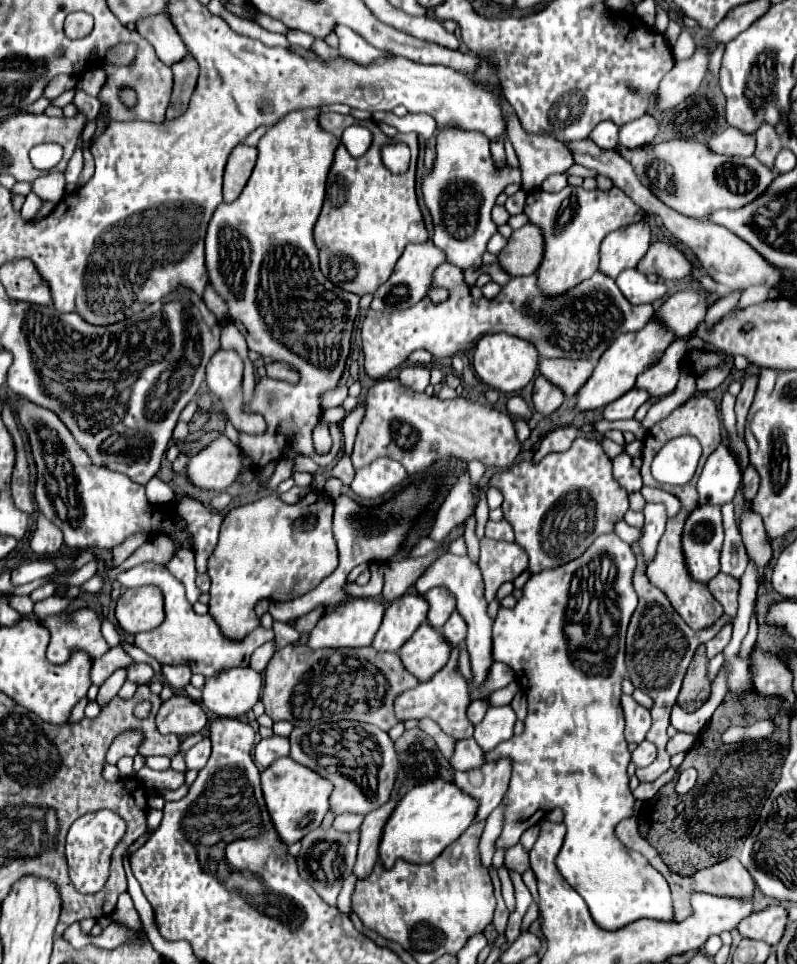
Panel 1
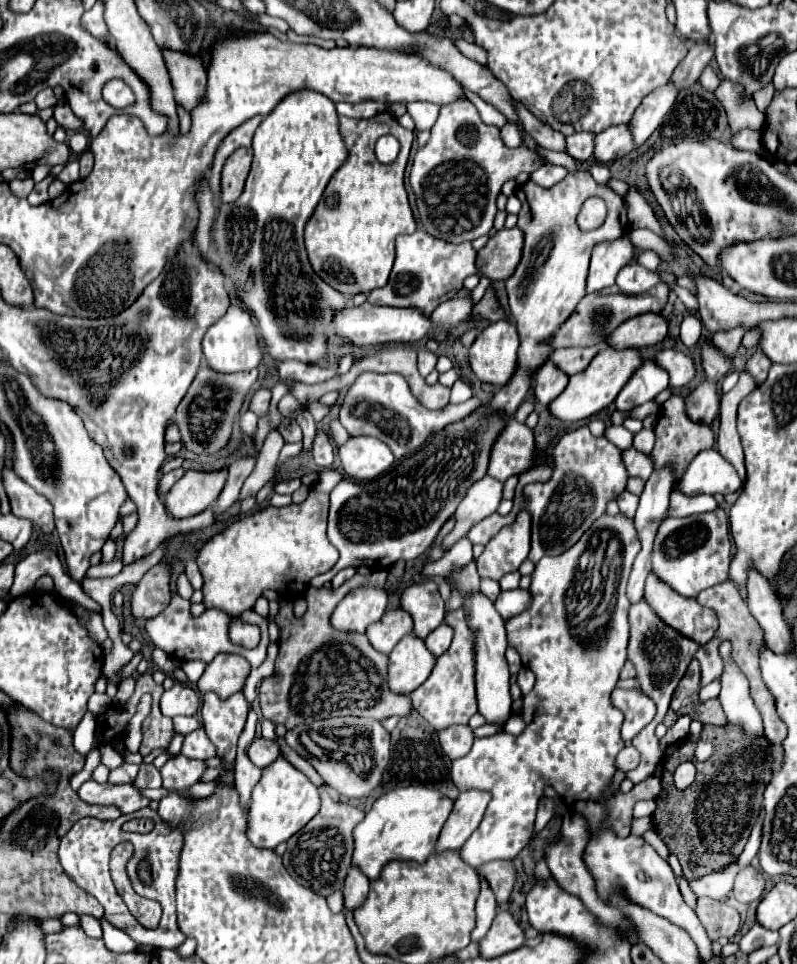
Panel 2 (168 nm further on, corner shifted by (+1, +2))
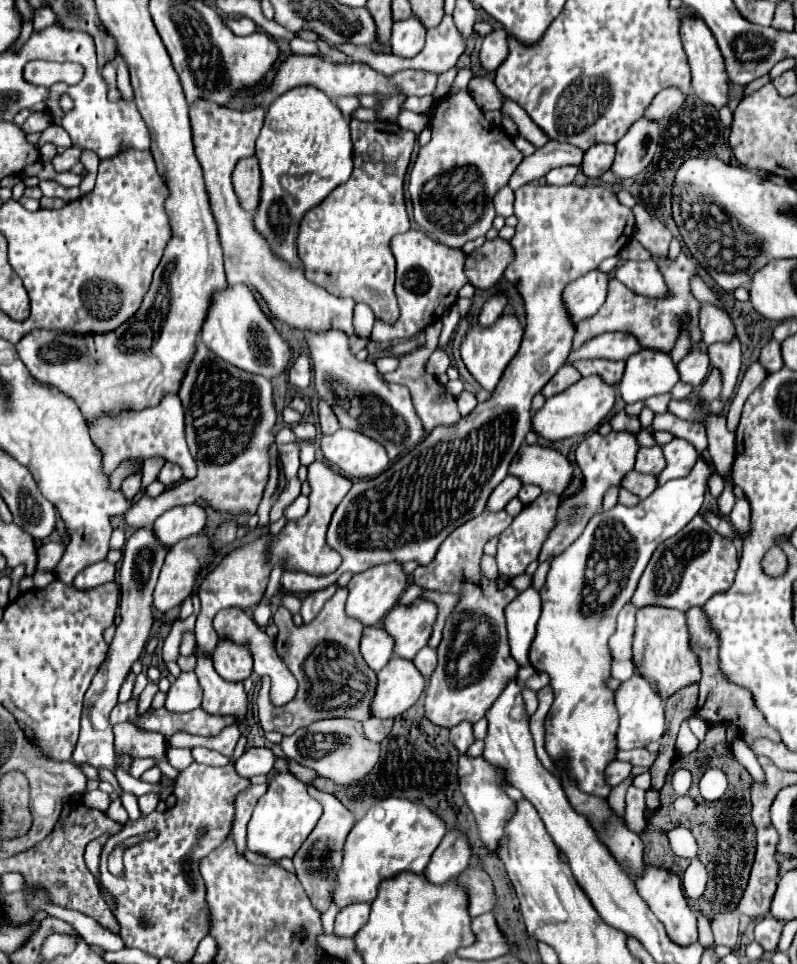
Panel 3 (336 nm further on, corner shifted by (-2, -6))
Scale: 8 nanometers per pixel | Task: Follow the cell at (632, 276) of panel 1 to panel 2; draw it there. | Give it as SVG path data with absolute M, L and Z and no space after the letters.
M637 263L625 265L617 275L617 285L621 287L623 293L629 293L629 295L645 293L651 287L655 287L659 281L661 279L659 279L657 271L649 271Z

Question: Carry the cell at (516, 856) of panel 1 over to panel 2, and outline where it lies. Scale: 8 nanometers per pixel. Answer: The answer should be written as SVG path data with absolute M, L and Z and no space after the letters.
M489 861L481 867L477 867L477 873L489 883L489 887L495 893L497 905L509 899L513 883L515 883L515 867L511 861Z

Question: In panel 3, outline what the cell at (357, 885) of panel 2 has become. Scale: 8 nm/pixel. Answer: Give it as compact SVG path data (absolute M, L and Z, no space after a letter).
M370 903L346 905L336 915L334 933L340 937L354 937L360 931L360 927L368 921L368 915L370 915Z

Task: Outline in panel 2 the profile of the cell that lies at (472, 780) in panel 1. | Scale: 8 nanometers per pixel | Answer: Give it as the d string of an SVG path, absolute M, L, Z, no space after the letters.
M463 791L459 795L459 799L455 801L455 807L441 831L441 837L437 839L435 853L461 849L461 845L469 839L469 835L481 823L481 817L483 817L489 801L491 801L489 793Z

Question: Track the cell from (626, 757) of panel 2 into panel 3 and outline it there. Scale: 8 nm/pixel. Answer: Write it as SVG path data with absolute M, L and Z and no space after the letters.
M618 759L612 761L612 765L608 765L608 769L606 769L608 785L612 785L612 787L620 785L624 779L630 777L630 771L632 771L632 765L628 761L618 761Z

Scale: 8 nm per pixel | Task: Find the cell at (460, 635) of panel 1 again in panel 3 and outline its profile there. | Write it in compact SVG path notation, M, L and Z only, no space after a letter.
M424 647L416 657L414 657L414 665L418 667L418 671L422 671L422 675L428 679L432 675L432 671L438 665L438 649L436 647Z

